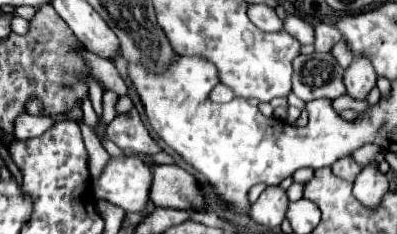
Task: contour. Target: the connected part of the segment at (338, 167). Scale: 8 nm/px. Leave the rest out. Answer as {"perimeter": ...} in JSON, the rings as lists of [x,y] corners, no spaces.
{"perimeter":[[[343,157],[343,159],[335,161],[331,169],[333,169],[333,173],[335,173],[337,177],[341,177],[341,179],[353,183],[353,179],[357,177],[357,171],[361,169],[361,165],[357,165],[351,157]]]}

